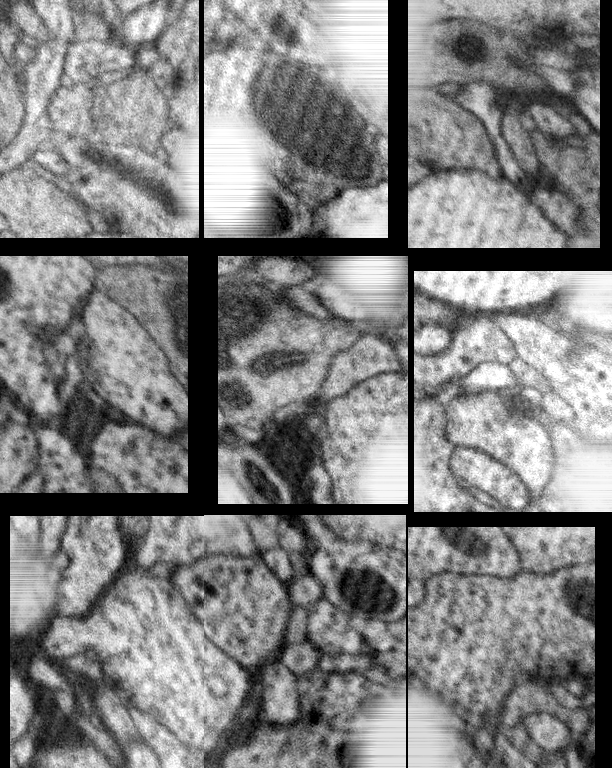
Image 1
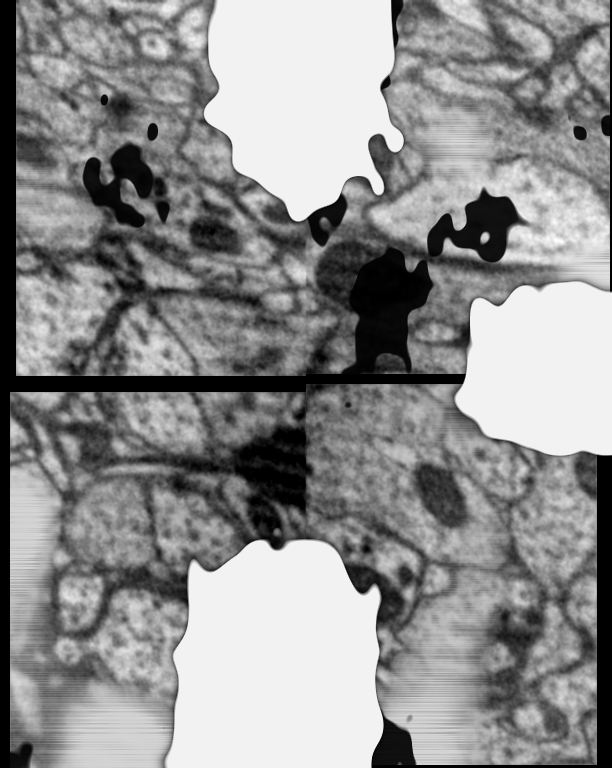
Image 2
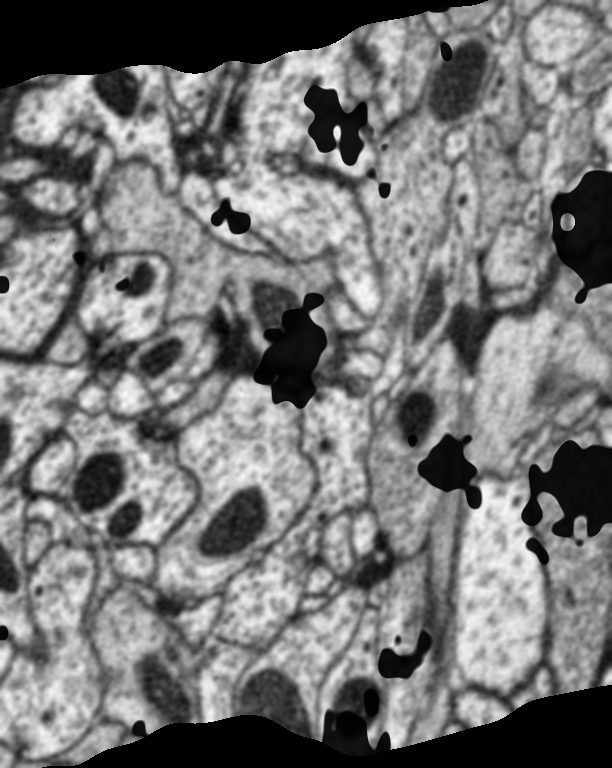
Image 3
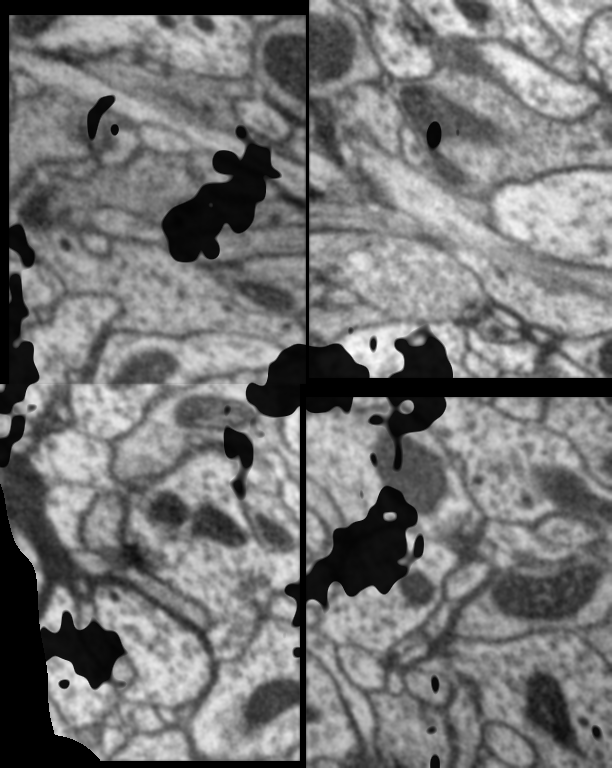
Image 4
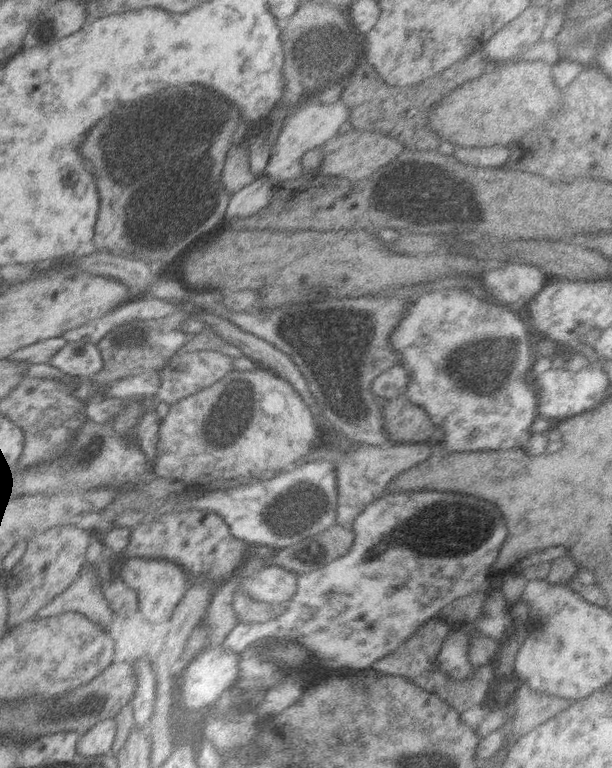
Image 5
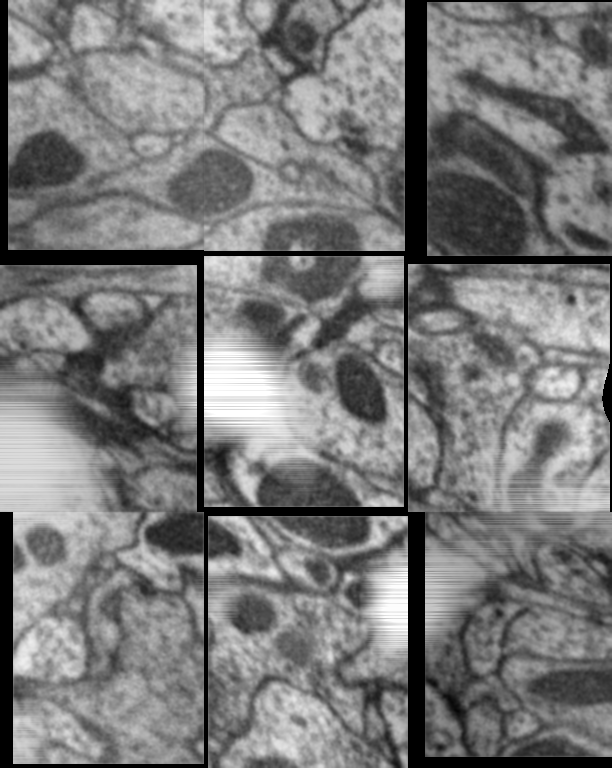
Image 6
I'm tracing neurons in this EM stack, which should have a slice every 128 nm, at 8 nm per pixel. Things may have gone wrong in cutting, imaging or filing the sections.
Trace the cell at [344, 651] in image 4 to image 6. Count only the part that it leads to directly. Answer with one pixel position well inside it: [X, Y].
[432, 730]

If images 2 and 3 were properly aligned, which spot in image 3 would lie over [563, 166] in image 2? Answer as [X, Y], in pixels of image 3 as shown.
[549, 594]

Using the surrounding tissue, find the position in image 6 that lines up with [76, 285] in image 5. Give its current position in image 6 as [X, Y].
[563, 300]

